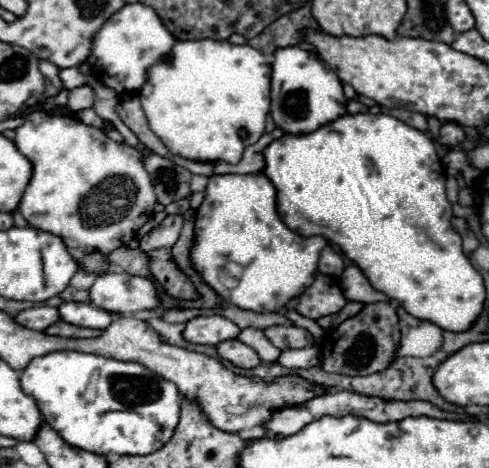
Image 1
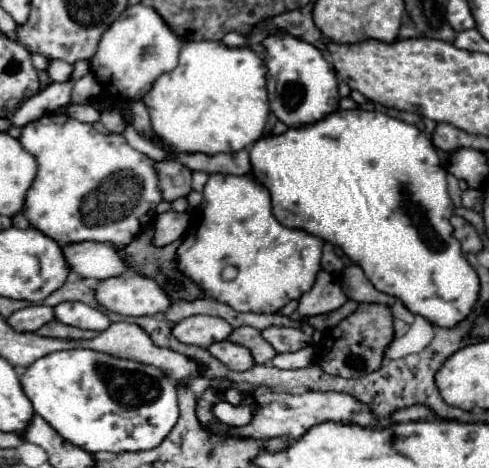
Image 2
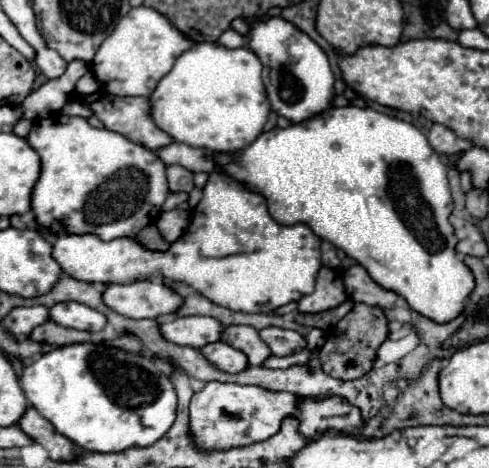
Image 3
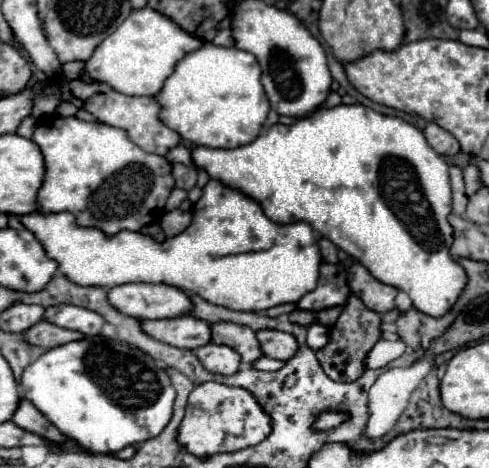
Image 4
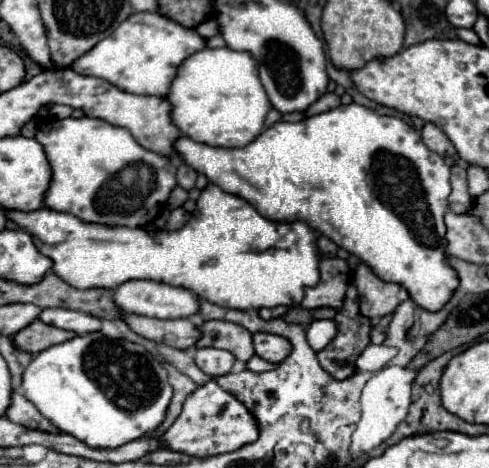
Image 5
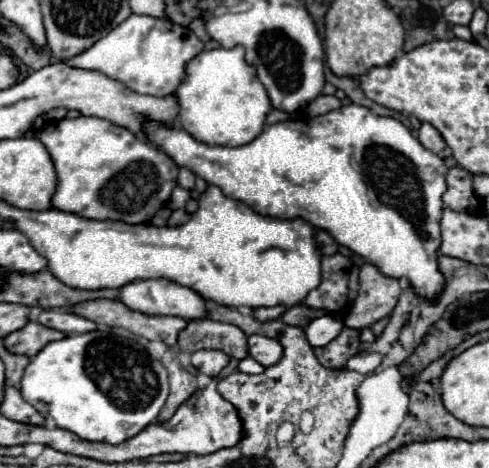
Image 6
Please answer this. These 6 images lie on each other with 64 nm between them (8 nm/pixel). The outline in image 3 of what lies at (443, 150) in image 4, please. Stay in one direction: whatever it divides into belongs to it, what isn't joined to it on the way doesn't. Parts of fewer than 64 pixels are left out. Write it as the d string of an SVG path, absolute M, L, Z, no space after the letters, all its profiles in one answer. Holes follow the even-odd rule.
M432 124L432 128L428 130L428 142L432 144L432 148L438 154L446 154L446 156L460 154L460 152L472 148L472 144L468 140L458 138L452 130L444 128L442 124Z

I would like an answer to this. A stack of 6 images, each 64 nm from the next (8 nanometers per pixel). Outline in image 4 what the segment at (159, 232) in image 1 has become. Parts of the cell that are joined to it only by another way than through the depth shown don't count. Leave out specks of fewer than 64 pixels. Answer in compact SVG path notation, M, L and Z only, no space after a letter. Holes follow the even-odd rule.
M172 210L172 212L166 212L160 226L164 230L166 236L176 236L180 234L182 230L186 230L186 226L190 224L190 212L182 212L182 210Z

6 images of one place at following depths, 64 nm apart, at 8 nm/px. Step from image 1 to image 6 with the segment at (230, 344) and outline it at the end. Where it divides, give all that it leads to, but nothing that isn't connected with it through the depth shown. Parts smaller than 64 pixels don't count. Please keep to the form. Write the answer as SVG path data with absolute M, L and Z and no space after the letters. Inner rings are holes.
M198 350L198 352L192 354L190 362L192 362L192 366L194 366L200 374L214 378L214 376L218 376L220 370L228 364L228 354L224 354L224 352L220 352L220 350Z

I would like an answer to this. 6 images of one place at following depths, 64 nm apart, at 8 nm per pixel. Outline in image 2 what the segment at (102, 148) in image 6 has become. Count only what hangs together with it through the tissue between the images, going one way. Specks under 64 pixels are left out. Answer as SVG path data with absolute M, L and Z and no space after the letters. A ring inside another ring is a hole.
M46 114L24 126L20 142L38 160L38 174L26 194L24 216L58 244L94 240L124 248L142 228L154 222L156 206L164 200L160 188L156 188L156 168L152 168L156 162L134 150L122 134L102 134L92 124L78 122L66 114Z

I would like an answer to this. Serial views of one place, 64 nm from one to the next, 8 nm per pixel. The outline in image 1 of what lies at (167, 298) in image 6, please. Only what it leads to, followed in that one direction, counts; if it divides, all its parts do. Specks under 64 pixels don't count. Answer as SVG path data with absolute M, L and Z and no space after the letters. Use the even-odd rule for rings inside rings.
M108 272L98 276L90 288L90 300L94 306L112 314L134 314L160 306L154 282L126 272Z

